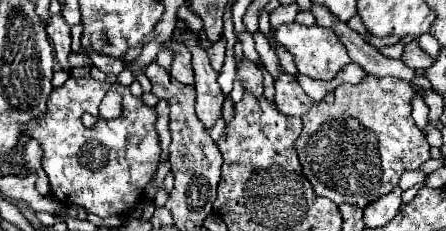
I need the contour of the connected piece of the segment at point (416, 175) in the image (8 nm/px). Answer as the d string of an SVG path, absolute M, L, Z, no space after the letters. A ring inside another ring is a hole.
M415 170L415 172L405 172L403 176L401 176L401 182L399 182L399 186L403 188L403 190L407 190L407 188L411 188L411 186L415 186L415 184L419 184L421 180L425 180L429 174L427 172L423 172L423 170Z

